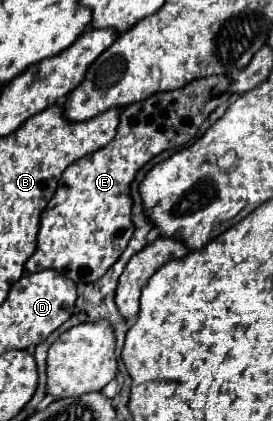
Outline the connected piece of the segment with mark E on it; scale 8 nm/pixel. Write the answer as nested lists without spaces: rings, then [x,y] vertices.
[[[208,76],[198,78],[194,82],[188,82],[186,86],[162,94],[154,94],[146,98],[146,102],[134,102],[126,106],[120,114],[118,132],[112,138],[110,144],[104,148],[76,160],[70,164],[60,180],[60,186],[52,200],[48,202],[42,220],[40,220],[40,232],[38,232],[38,248],[28,258],[26,270],[38,272],[46,268],[60,270],[66,278],[74,282],[96,282],[106,270],[120,258],[120,254],[126,250],[132,234],[134,234],[134,222],[132,222],[132,196],[130,196],[130,182],[134,180],[136,172],[150,162],[156,154],[172,148],[182,146],[188,140],[192,140],[200,128],[200,124],[224,102],[230,100],[230,78],[228,76]]]

